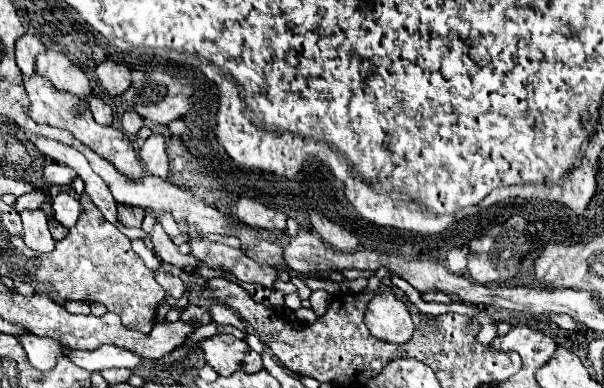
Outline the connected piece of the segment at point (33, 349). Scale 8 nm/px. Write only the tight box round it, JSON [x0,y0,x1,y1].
[19,334,63,370]

